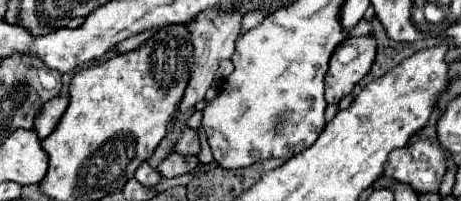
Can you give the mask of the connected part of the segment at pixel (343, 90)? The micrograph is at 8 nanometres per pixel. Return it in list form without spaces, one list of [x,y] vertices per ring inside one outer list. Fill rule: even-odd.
[[[372,35],[352,37],[346,43],[350,43],[358,53],[350,63],[340,63],[336,57],[330,59],[330,69],[326,73],[328,103],[338,103],[342,97],[346,97],[354,85],[358,85],[358,81],[368,75],[376,59],[376,39]]]

